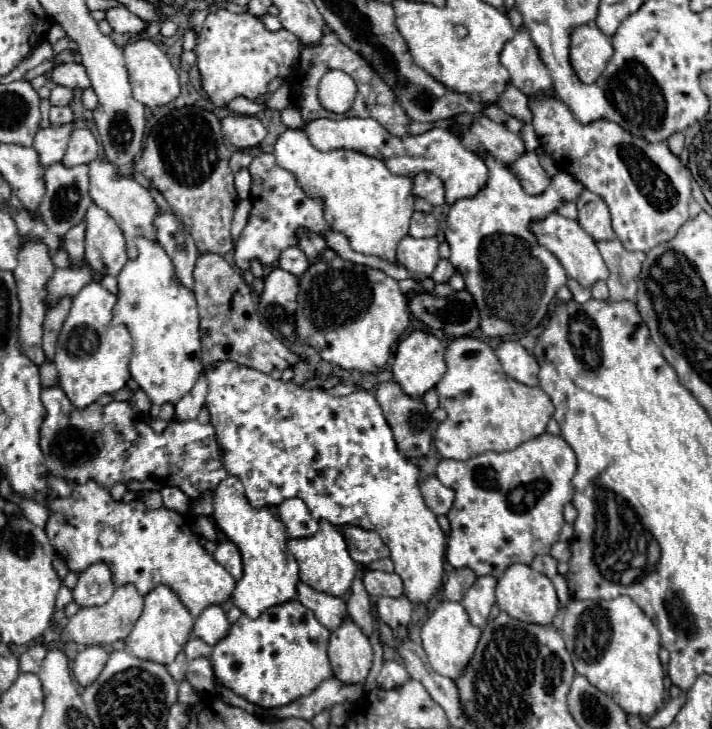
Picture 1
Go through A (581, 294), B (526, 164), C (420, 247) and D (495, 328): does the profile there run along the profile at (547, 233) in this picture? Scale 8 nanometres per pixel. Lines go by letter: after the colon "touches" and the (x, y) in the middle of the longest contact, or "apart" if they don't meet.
A: touches (578, 282)
B: apart
C: apart
D: touches (543, 245)

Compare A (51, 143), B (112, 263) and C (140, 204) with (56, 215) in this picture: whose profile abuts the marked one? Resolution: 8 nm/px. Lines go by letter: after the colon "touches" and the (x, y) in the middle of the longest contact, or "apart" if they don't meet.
A: touches (53, 164)
B: touches (85, 211)
C: touches (88, 183)

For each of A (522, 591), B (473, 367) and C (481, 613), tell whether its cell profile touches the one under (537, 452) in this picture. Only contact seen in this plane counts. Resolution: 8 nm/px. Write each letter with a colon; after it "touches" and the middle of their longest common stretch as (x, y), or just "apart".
A: touches (512, 564)
B: touches (493, 450)
C: touches (488, 575)

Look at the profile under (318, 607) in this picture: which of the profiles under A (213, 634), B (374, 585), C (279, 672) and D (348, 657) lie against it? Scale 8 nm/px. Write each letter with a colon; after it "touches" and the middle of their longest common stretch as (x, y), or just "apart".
A: apart
B: apart
C: touches (313, 614)
D: touches (340, 624)

